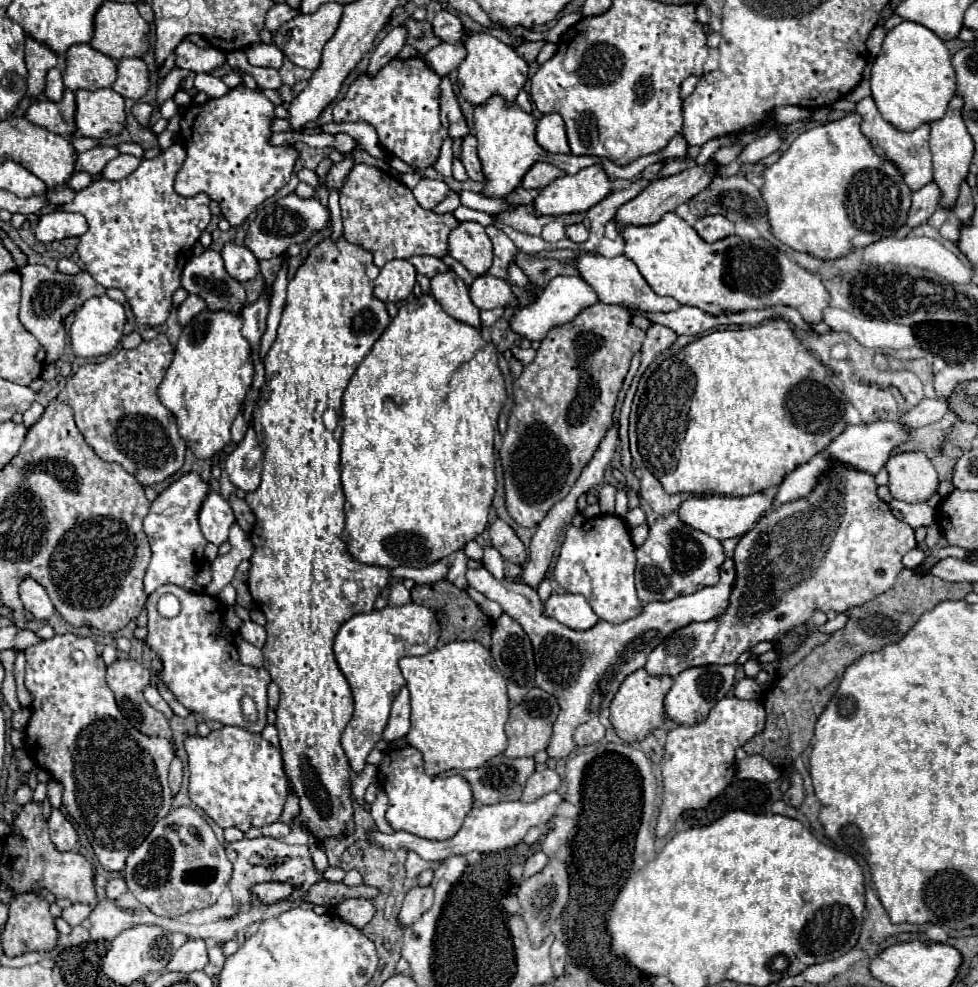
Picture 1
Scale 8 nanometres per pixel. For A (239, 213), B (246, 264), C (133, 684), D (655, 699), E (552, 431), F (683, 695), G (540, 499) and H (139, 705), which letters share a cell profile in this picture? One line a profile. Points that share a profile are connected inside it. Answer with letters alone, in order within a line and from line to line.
A
B
C H
D
E G
F

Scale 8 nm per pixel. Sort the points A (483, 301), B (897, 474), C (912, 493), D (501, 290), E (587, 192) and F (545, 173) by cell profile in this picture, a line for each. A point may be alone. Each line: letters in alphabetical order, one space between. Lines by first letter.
A D
B C
E
F

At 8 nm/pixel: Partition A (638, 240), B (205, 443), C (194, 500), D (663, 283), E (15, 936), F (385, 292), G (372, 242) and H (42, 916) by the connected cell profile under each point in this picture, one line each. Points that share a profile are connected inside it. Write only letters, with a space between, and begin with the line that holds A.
A D
B
C
E H
F
G

